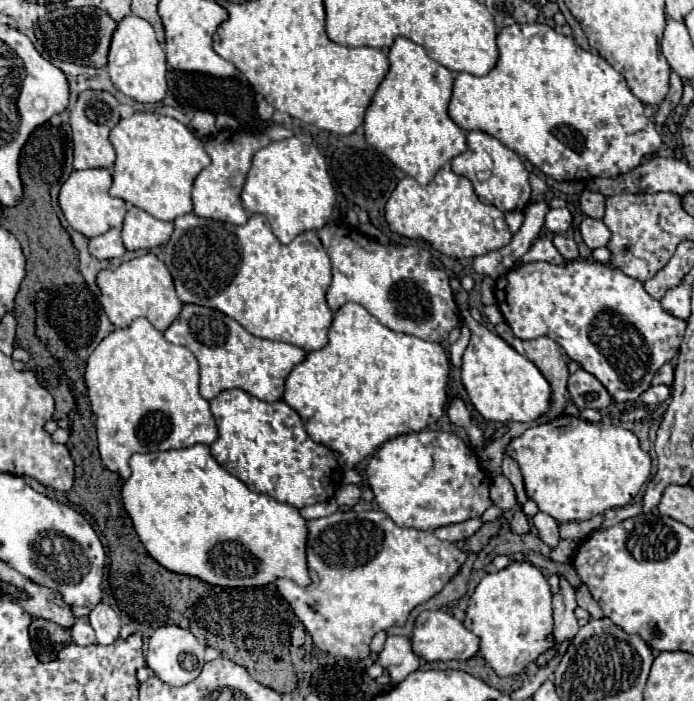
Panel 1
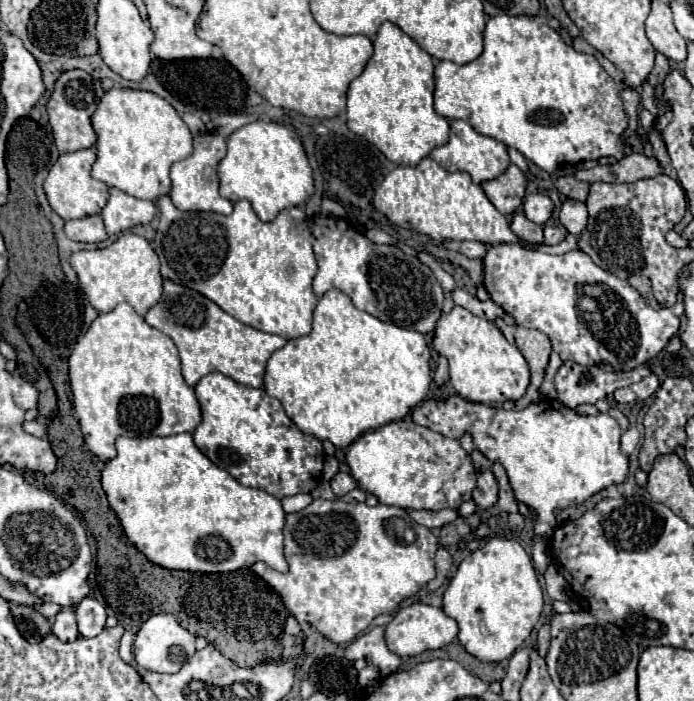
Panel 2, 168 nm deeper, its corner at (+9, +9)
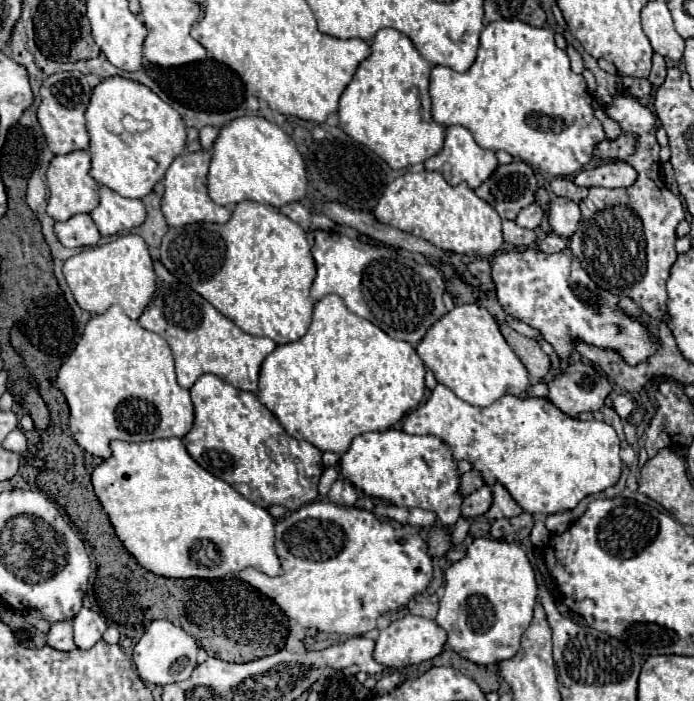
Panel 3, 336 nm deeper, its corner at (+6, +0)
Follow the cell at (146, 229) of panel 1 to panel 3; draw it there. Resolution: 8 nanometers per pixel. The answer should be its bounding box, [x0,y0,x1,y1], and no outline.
[89,187,147,235]

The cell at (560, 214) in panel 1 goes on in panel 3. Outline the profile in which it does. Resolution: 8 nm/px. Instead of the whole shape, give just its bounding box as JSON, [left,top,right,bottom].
[515,203,543,229]

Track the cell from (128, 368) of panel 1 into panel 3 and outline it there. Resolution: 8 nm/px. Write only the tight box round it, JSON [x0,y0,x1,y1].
[57,305,193,459]

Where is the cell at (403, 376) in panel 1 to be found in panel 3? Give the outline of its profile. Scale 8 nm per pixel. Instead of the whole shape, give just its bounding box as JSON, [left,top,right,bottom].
[259,295,425,455]

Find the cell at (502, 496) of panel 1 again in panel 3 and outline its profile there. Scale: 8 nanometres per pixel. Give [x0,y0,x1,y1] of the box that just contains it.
[461,485,493,519]

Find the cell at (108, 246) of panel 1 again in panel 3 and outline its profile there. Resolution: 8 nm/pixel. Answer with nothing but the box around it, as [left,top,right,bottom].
[55,213,101,247]

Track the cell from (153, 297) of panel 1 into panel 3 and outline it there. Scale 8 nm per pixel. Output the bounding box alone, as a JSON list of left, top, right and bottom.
[63,233,155,319]

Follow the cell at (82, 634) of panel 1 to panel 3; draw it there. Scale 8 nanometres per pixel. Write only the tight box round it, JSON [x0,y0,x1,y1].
[47,621,75,651]

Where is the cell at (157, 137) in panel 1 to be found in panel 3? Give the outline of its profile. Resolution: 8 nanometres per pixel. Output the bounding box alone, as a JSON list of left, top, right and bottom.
[85,77,187,199]

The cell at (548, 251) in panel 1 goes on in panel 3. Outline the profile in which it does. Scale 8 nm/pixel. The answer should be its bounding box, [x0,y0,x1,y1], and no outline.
[503,221,537,247]

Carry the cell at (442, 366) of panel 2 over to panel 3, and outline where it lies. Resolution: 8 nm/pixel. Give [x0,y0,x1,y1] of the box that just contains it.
[403,385,621,513]

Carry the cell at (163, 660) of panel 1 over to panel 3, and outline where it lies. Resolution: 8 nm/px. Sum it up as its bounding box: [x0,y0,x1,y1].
[133,619,199,685]

